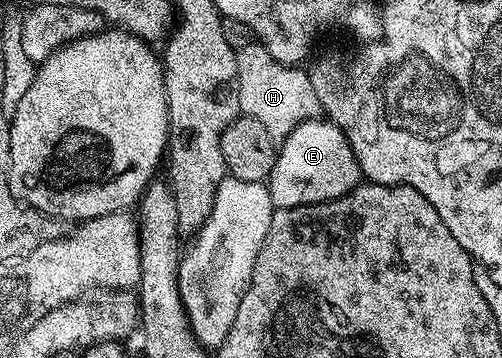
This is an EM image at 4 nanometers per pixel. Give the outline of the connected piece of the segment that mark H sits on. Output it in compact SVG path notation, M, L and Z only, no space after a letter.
M253 42L254 44L246 44L241 49L237 49L234 61L236 62L236 99L239 109L245 115L256 118L256 122L264 125L264 130L268 130L268 134L275 142L281 142L286 139L288 134L292 134L292 130L297 124L303 124L305 120L313 120L323 115L322 103L316 98L316 90L312 90L312 82L309 75L301 67L282 64L276 58L272 58L272 54L261 42Z

